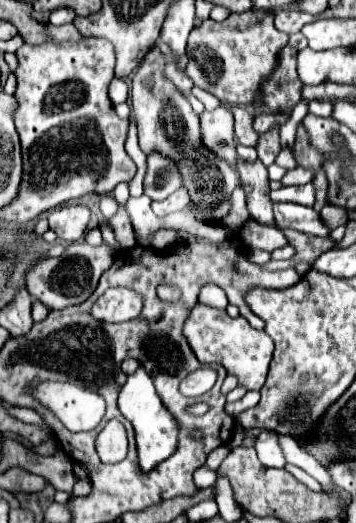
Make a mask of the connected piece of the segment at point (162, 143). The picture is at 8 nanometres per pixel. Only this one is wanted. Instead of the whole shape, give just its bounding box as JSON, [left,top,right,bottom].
[132,45,240,213]

